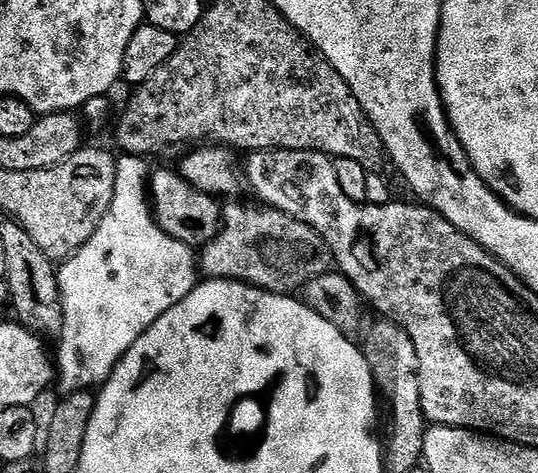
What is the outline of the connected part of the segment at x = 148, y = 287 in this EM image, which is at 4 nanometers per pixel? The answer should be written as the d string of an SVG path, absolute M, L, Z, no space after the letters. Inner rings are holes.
M120 154L116 158L113 201L101 225L76 255L58 264L63 329L57 336L57 387L59 383L63 395L106 383L133 341L195 288L192 248L165 234L151 214L145 194L147 163L138 155Z

